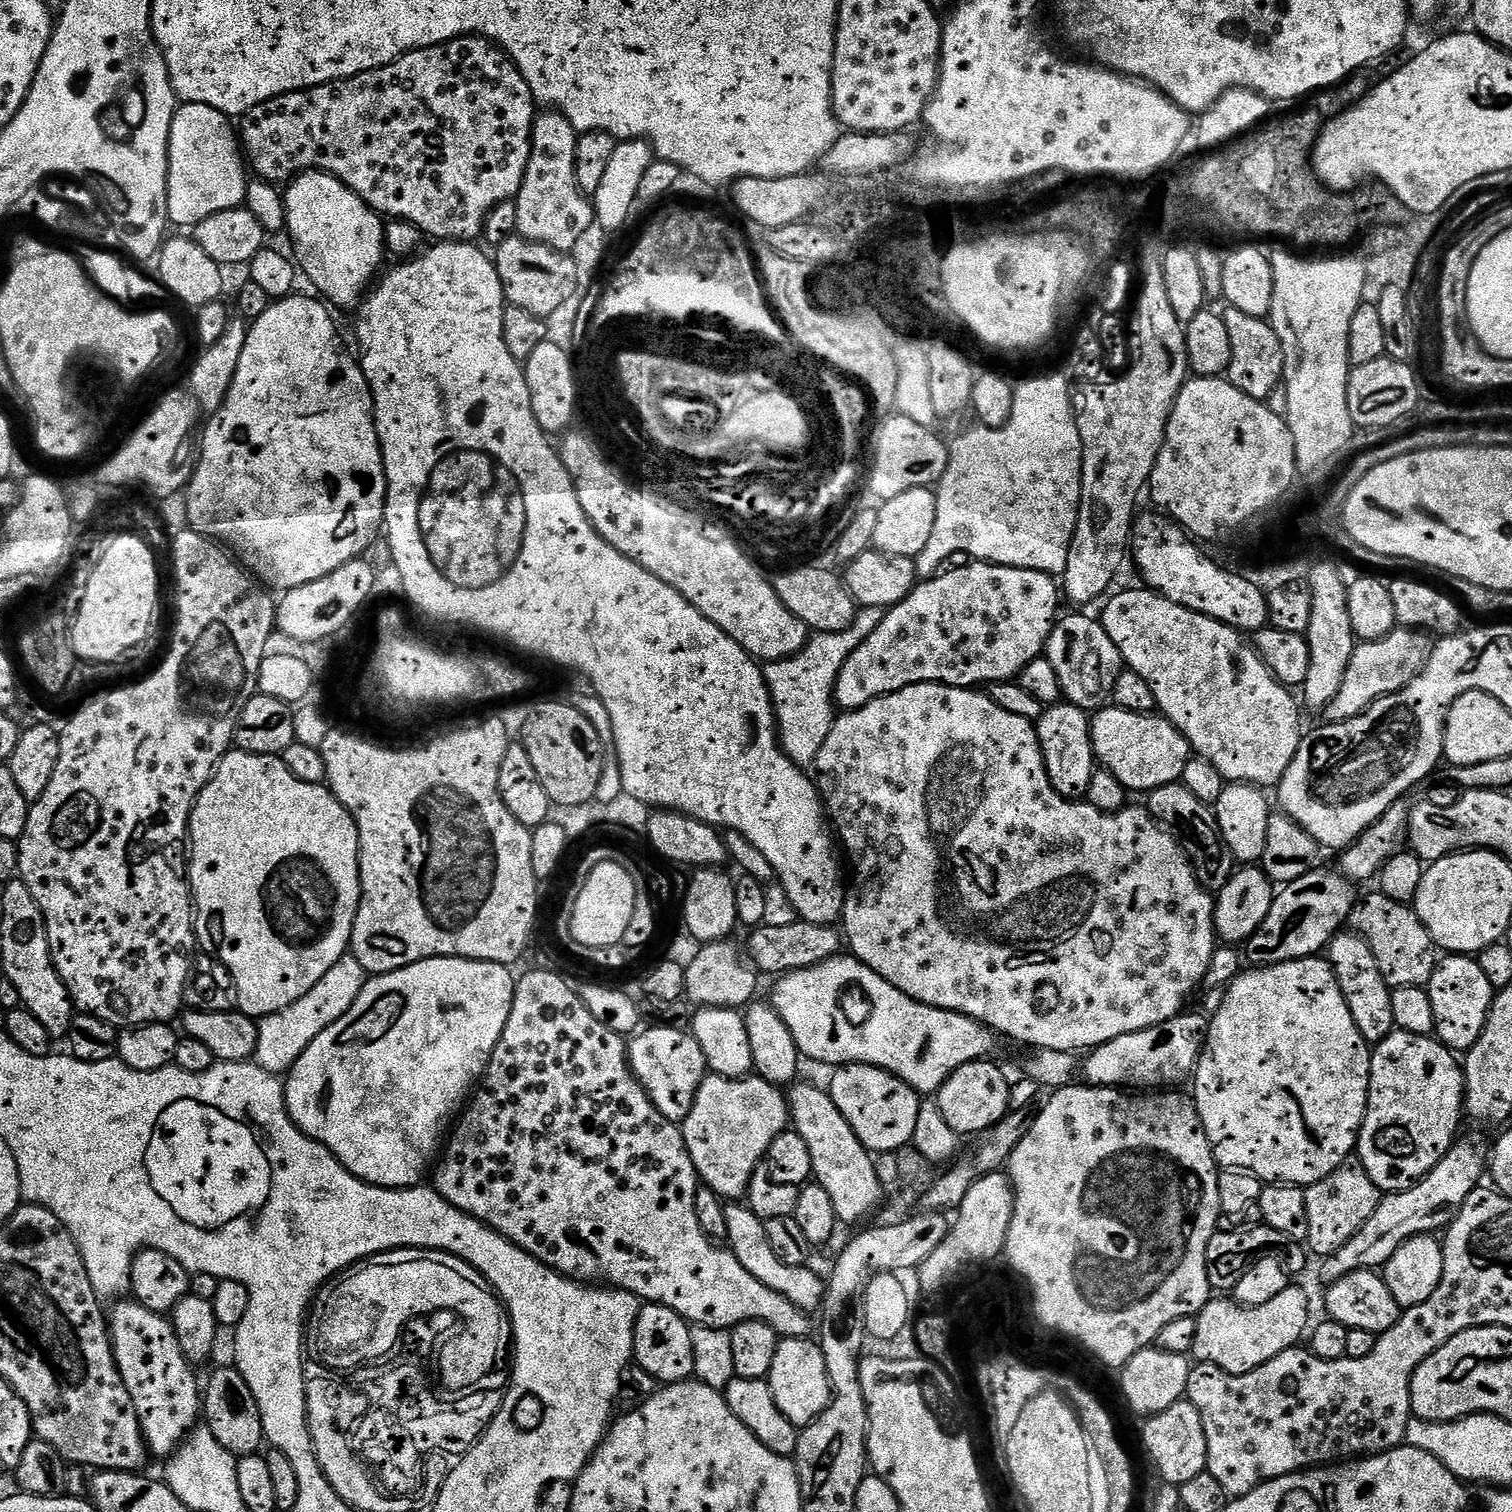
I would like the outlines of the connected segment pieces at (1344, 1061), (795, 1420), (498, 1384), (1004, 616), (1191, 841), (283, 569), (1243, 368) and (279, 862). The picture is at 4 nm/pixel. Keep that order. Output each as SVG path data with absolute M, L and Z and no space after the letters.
M1314 955L1308 956L1305 960L1252 966L1247 970L1241 971L1239 976L1228 984L1223 993L1225 996L1221 998L1220 1005L1216 1008L1216 1013L1208 1020L1208 1033L1204 1035L1204 1049L1200 1051L1200 1060L1196 1063L1194 1073L1196 1109L1202 1126L1206 1130L1206 1138L1212 1147L1212 1156L1220 1168L1250 1170L1259 1180L1274 1184L1307 1186L1326 1178L1326 1174L1338 1170L1338 1166L1345 1164L1357 1151L1360 1128L1364 1124L1365 1114L1368 1113L1368 1087L1373 1049L1368 1041L1362 1038L1350 1014L1350 1006L1346 1006L1346 998L1336 981L1336 971L1332 969L1327 959Z
M808 1338L781 1339L774 1354L774 1366L770 1366L766 1377L774 1394L774 1402L778 1402L778 1410L782 1410L788 1421L797 1426L812 1424L826 1411L832 1401L832 1383L826 1374L826 1358L819 1343L811 1344L810 1341Z
M394 1248L390 1252L380 1252L377 1256L369 1256L366 1260L361 1260L359 1264L354 1264L350 1268L345 1268L343 1272L332 1277L319 1292L316 1293L311 1305L310 1315L306 1320L306 1352L309 1357L313 1356L316 1364L331 1365L332 1370L344 1370L352 1380L365 1380L373 1392L373 1400L382 1408L378 1414L386 1414L386 1426L384 1430L378 1430L384 1434L388 1440L362 1440L362 1434L358 1432L354 1436L354 1448L352 1448L352 1458L362 1460L366 1466L365 1476L368 1476L375 1491L384 1492L392 1490L398 1498L402 1496L417 1495L424 1484L425 1457L432 1453L445 1453L449 1457L459 1458L464 1453L469 1452L476 1446L504 1410L504 1405L508 1403L508 1396L512 1393L512 1385L515 1379L510 1374L509 1358L513 1351L511 1333L504 1333L504 1336L496 1344L496 1331L499 1330L499 1320L505 1315L500 1297L489 1288L484 1280L484 1275L474 1266L470 1266L465 1260L458 1259L448 1252L438 1252L426 1248Z
M964 562L961 568L951 568L941 571L930 580L920 580L915 590L901 604L896 604L893 608L885 611L882 626L878 626L878 630L874 630L874 634L870 634L870 638L866 638L866 642L862 642L862 646L858 646L858 650L854 650L854 654L850 654L846 666L842 666L842 670L836 679L834 700L839 707L841 704L841 709L861 708L877 700L879 696L894 694L906 686L914 686L915 684L948 684L951 688L975 689L977 686L997 684L1003 680L1015 681L1020 672L1026 670L1026 666L1030 666L1030 662L1034 662L1039 656L1045 655L1048 639L1058 619L1056 607L1059 606L1060 600L1062 601L1061 589L1053 577L1047 576L1045 572L1039 572L1038 570L1011 568L1010 566L987 562Z
M1182 782L1158 786L1153 792L1147 793L1146 800L1148 813L1182 841L1200 885L1213 893L1220 893L1232 877L1234 861L1216 825L1215 811L1206 802L1199 801L1190 790L1186 790Z
M299 294L286 296L277 299L275 302L269 303L268 309L266 309L256 320L251 321L248 337L246 338L246 346L242 346L242 358L238 358L238 370L234 374L234 382L230 386L228 393L224 395L224 401L220 409L211 413L209 420L212 421L205 426L204 437L202 437L201 440L199 437L198 459L195 461L192 479L188 481L186 495L182 500L188 511L187 527L191 529L191 531L197 532L200 536L207 536L213 541L219 542L225 549L230 550L231 555L235 557L235 559L239 561L239 563L243 565L261 585L267 586L272 590L280 588L279 591L281 593L286 593L290 591L291 588L297 588L303 584L309 584L315 580L326 578L326 574L338 570L338 566L342 566L351 560L361 559L361 557L365 555L364 551L375 542L376 535L381 535L382 525L384 523L384 499L388 493L388 483L386 482L386 474L384 473L384 459L382 458L382 450L380 449L380 439L376 433L376 417L372 415L372 391L366 382L364 371L360 369L357 357L353 355L353 353L351 356L351 354L344 349L344 344L340 341L340 332L336 329L336 324L332 321L331 314L327 312L329 309L325 307L319 299L316 300L311 300L308 296L299 296Z
M1231 306L1225 309L1222 315L1226 322L1226 331L1230 334L1230 366L1226 379L1229 384L1242 390L1242 394L1261 402L1267 402L1274 394L1274 390L1281 387L1284 379L1282 342L1265 317L1242 314L1242 310Z
M229 750L220 760L220 763L217 764L216 771L212 774L211 782L200 791L200 797L196 799L196 803L192 806L192 817L188 819L188 839L190 841L190 859L186 864L186 879L192 894L194 927L199 947L201 949L204 947L203 951L207 955L215 956L228 968L228 975L232 978L232 986L236 989L236 1008L243 1012L244 1015L259 1018L274 1014L278 1010L286 1010L286 1006L298 1002L298 998L302 998L302 994L306 994L306 990L311 990L320 981L322 974L326 974L326 970L330 970L330 966L334 966L334 962L338 962L338 958L342 958L349 951L352 942L354 918L360 905L360 839L358 838L358 826L354 822L354 818L342 807L338 802L338 798L332 795L324 784L311 784L310 782L302 782L298 778L294 778L294 774L290 774L290 770L284 765L280 756L259 756L253 752Z

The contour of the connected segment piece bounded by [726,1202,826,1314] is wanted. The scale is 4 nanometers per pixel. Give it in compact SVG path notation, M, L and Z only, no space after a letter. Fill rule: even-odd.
M732 1202L727 1205L726 1230L728 1231L727 1247L738 1258L738 1262L742 1262L742 1266L746 1266L746 1270L754 1274L754 1278L758 1278L758 1282L770 1286L770 1290L782 1294L803 1312L812 1314L815 1313L815 1308L817 1311L821 1307L826 1287L822 1276L820 1280L819 1274L811 1272L811 1267L808 1266L803 1268L786 1266L786 1262L782 1262L782 1258L778 1258L778 1254L770 1250L770 1241L766 1239L764 1221L758 1219L743 1203Z

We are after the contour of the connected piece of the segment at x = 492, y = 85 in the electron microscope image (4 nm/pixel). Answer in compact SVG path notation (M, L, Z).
M458 36L455 40L447 40L445 44L438 46L415 48L412 52L397 58L393 64L352 76L349 80L332 80L328 84L301 88L299 92L287 92L278 98L270 98L244 113L238 124L238 136L242 141L243 155L251 171L253 168L256 171L253 173L259 179L269 182L281 182L280 180L288 182L302 172L313 170L328 172L334 178L341 180L347 188L354 190L354 194L358 194L358 198L362 198L362 202L370 205L375 212L379 212L381 217L410 222L419 232L424 233L425 237L436 242L445 240L476 242L481 239L490 210L494 210L494 206L502 202L515 200L520 192L526 166L530 162L532 123L536 121L537 115L538 105L532 96L530 86L526 86L526 78L522 78L508 53L482 36Z

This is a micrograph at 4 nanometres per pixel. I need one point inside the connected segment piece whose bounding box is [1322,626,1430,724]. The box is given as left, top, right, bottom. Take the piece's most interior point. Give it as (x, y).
(1381, 667)

